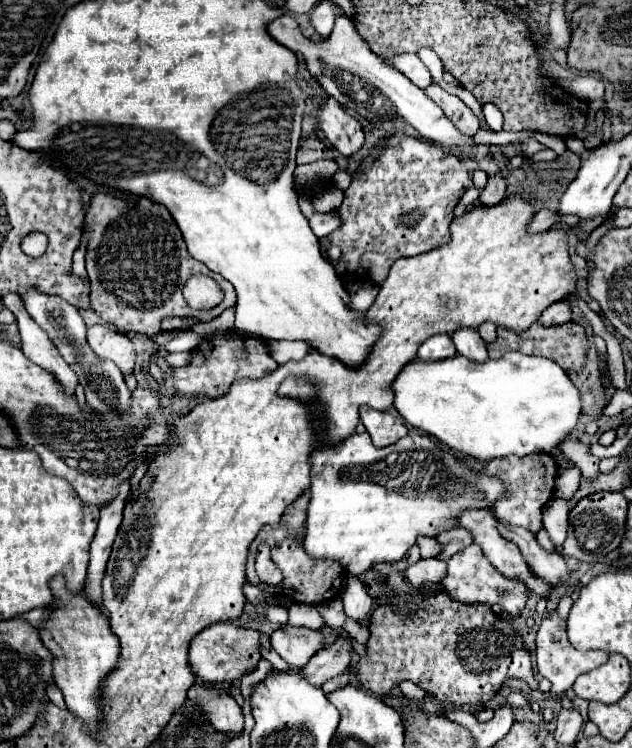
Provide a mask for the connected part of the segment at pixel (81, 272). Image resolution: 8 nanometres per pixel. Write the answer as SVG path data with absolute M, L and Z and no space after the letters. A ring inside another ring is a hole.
M81 243L73 255L73 271L79 277L85 277L85 243Z

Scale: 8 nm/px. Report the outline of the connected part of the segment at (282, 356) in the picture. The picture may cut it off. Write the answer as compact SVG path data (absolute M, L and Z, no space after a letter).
M266 341L267 349L271 349L271 355L275 357L275 361L281 365L289 360L300 360L304 357L305 352L309 352L311 346L304 341Z

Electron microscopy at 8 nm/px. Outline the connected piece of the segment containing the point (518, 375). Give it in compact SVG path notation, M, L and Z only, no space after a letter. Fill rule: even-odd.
M513 351L505 353L501 359L487 359L485 363L473 363L461 355L443 361L415 359L401 369L391 389L395 393L393 407L409 425L481 461L505 455L525 457L531 453L551 453L551 449L555 449L577 425L581 415L579 389L555 361Z

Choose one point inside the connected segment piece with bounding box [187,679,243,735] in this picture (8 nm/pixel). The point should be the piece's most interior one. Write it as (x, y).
(224, 714)

